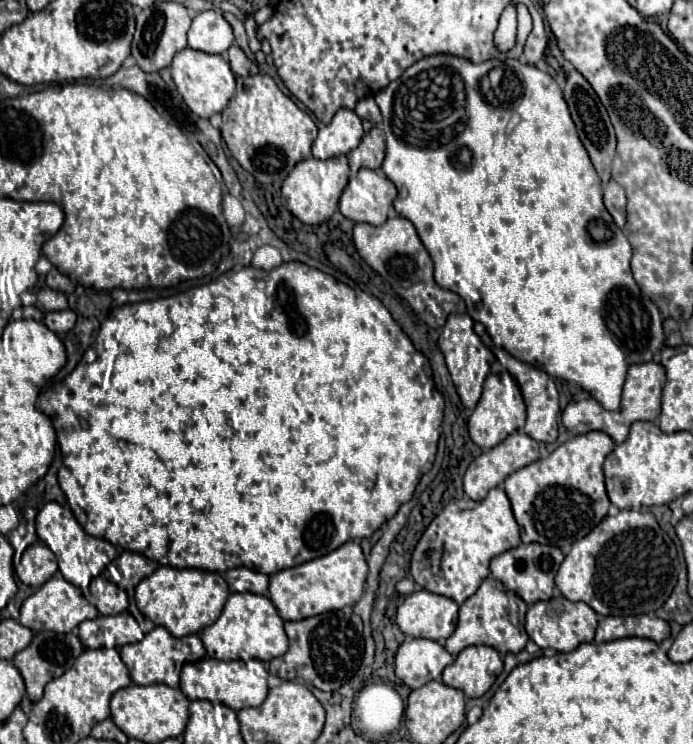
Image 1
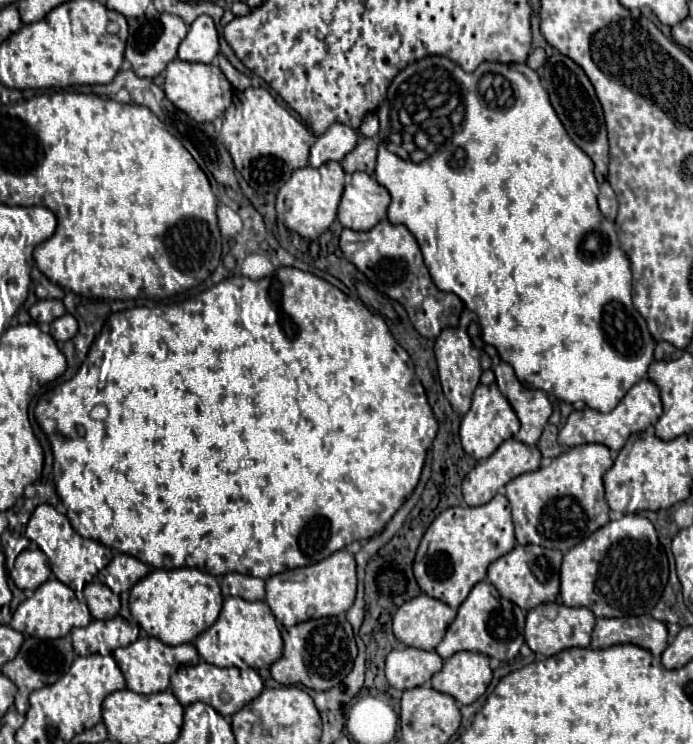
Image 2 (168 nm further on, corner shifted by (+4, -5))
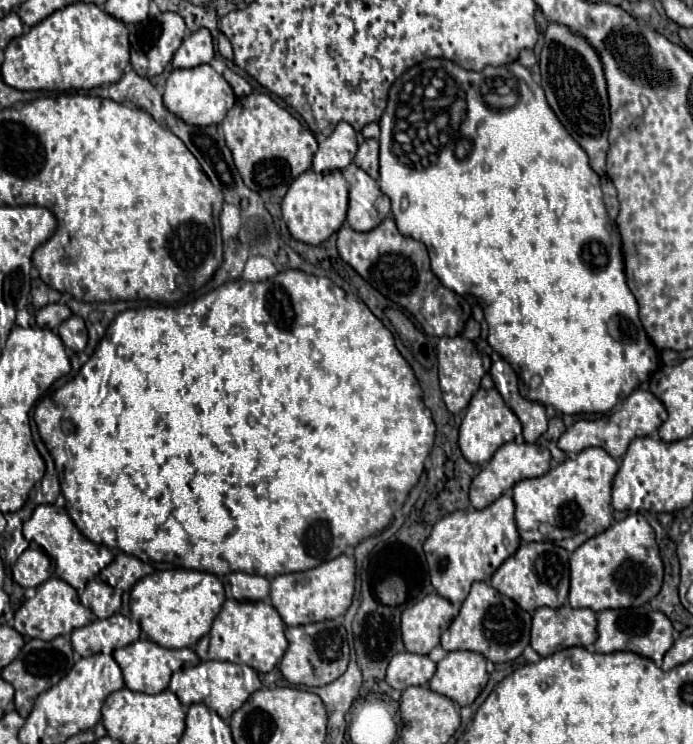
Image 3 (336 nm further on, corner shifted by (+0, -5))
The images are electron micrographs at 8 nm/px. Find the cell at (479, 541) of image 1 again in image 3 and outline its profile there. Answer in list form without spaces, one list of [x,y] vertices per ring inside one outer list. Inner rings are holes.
[[[503,494],[483,510],[469,508],[447,514],[433,526],[431,536],[427,538],[423,548],[433,588],[443,598],[453,602],[453,606],[461,606],[471,590],[471,584],[477,580],[489,582],[491,574],[501,566],[501,562],[519,548],[513,498],[509,494]]]

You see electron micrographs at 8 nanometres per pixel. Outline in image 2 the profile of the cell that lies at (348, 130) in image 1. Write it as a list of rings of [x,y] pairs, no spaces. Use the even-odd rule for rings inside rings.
[[[333,124],[311,148],[309,164],[313,168],[323,166],[325,162],[341,162],[357,144],[357,134],[345,124]]]

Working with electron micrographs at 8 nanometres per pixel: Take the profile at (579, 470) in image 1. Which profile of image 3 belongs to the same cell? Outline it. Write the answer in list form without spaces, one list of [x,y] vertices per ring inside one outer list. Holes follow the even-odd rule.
[[[585,448],[575,458],[551,468],[537,478],[525,478],[513,486],[515,522],[525,542],[553,542],[569,552],[611,524],[611,482],[617,462],[603,448]]]

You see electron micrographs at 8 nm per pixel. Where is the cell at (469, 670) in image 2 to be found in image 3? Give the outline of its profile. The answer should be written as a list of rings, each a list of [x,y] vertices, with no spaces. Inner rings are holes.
[[[449,652],[437,662],[437,672],[429,682],[433,692],[439,692],[459,706],[469,706],[487,686],[487,660],[477,652]]]

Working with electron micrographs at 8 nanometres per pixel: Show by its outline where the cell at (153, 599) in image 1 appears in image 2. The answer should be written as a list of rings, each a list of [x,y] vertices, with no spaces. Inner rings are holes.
[[[195,568],[153,570],[129,595],[129,608],[133,620],[153,638],[159,638],[167,646],[179,646],[193,642],[217,620],[223,604],[219,582],[213,574]]]

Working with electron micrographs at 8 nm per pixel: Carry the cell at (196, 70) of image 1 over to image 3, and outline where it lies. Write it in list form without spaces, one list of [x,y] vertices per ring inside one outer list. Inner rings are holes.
[[[201,64],[195,68],[173,70],[165,84],[163,102],[165,102],[167,110],[177,114],[181,120],[185,120],[193,126],[211,126],[211,124],[219,124],[225,118],[227,110],[235,102],[235,94],[233,94],[233,88],[229,86],[229,82],[221,74],[217,74],[209,64]]]

